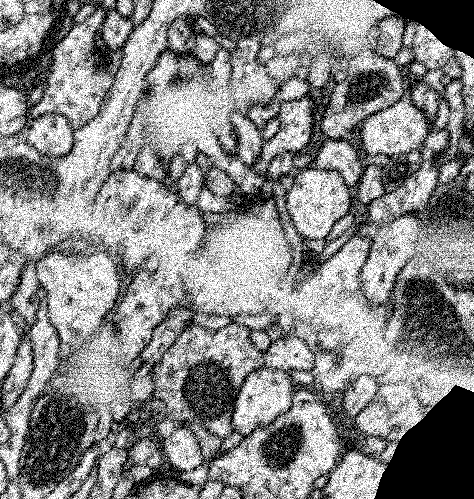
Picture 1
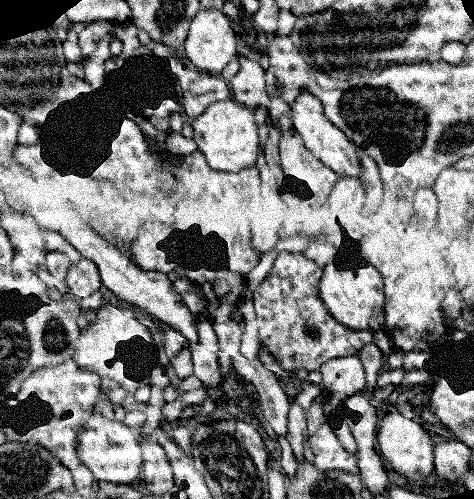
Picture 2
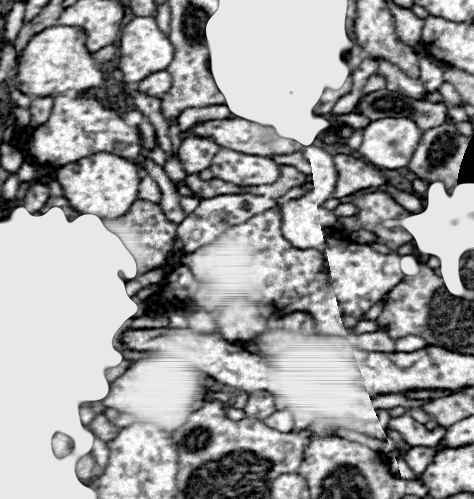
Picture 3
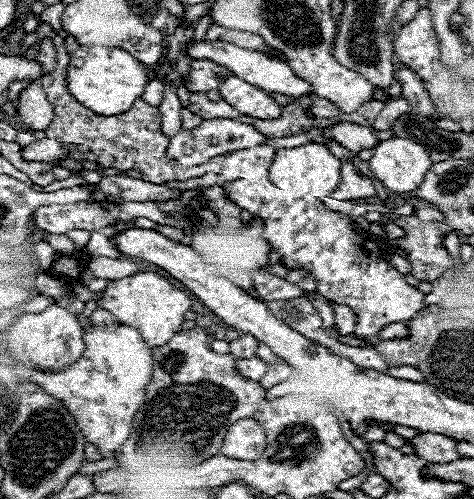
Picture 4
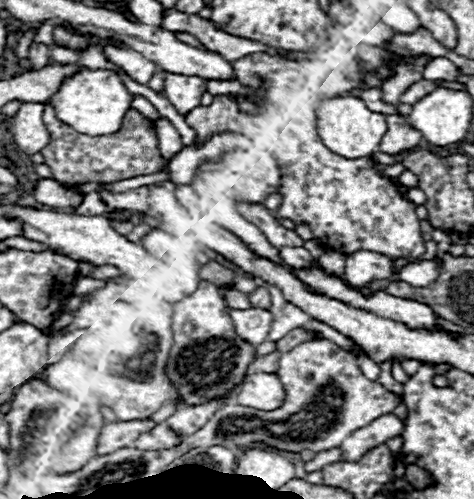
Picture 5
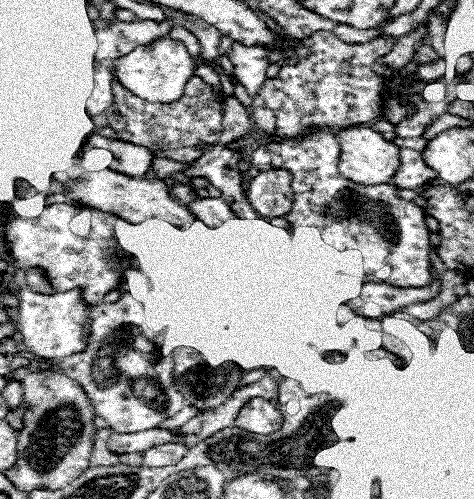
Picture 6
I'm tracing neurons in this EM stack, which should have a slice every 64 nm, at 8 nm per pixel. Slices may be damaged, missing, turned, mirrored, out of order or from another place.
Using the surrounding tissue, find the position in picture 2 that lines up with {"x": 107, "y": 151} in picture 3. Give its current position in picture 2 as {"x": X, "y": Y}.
{"x": 377, "y": 271}

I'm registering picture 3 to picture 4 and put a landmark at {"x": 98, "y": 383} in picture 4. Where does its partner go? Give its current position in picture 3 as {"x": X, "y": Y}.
{"x": 133, "y": 484}

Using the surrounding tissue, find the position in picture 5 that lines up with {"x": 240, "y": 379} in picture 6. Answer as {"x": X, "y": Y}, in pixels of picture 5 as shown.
{"x": 241, "y": 360}

